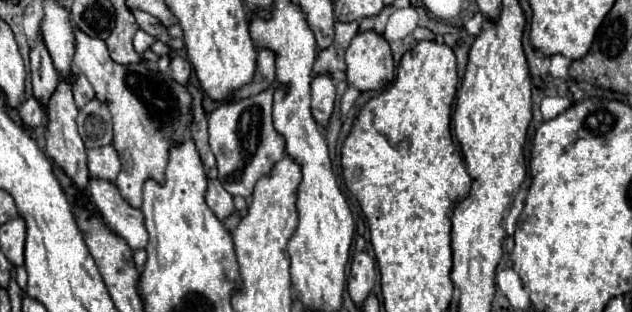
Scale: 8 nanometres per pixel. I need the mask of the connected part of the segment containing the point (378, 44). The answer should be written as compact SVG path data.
M360 32L346 50L346 82L358 92L384 90L394 80L388 42L374 32Z

